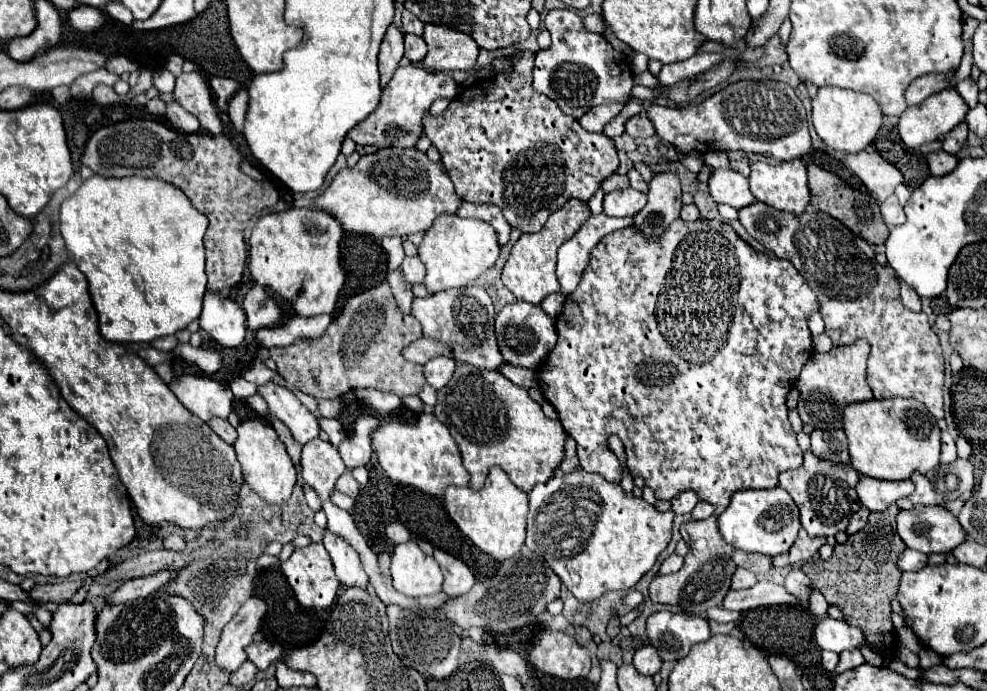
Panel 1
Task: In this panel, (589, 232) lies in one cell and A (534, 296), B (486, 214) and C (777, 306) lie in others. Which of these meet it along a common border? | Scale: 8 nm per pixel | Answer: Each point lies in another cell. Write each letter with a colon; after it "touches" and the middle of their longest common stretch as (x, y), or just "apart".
A: touches (557, 253)
B: apart
C: touches (590, 257)

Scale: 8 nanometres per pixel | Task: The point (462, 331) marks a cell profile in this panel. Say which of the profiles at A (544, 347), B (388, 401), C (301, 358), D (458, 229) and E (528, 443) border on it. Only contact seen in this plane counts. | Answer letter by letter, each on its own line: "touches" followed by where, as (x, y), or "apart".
A: touches (496, 340)
B: apart
C: touches (418, 323)
D: touches (447, 289)
E: touches (478, 367)

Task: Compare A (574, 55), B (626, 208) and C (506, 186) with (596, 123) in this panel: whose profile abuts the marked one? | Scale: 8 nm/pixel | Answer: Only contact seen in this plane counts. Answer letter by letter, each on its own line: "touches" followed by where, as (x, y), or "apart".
A: touches (599, 105)
B: apart
C: touches (586, 129)

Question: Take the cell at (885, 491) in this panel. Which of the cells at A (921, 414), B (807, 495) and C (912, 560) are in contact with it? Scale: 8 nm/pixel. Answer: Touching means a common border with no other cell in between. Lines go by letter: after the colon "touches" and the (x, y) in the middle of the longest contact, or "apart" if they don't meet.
A: touches (884, 480)
B: touches (856, 491)
C: apart

